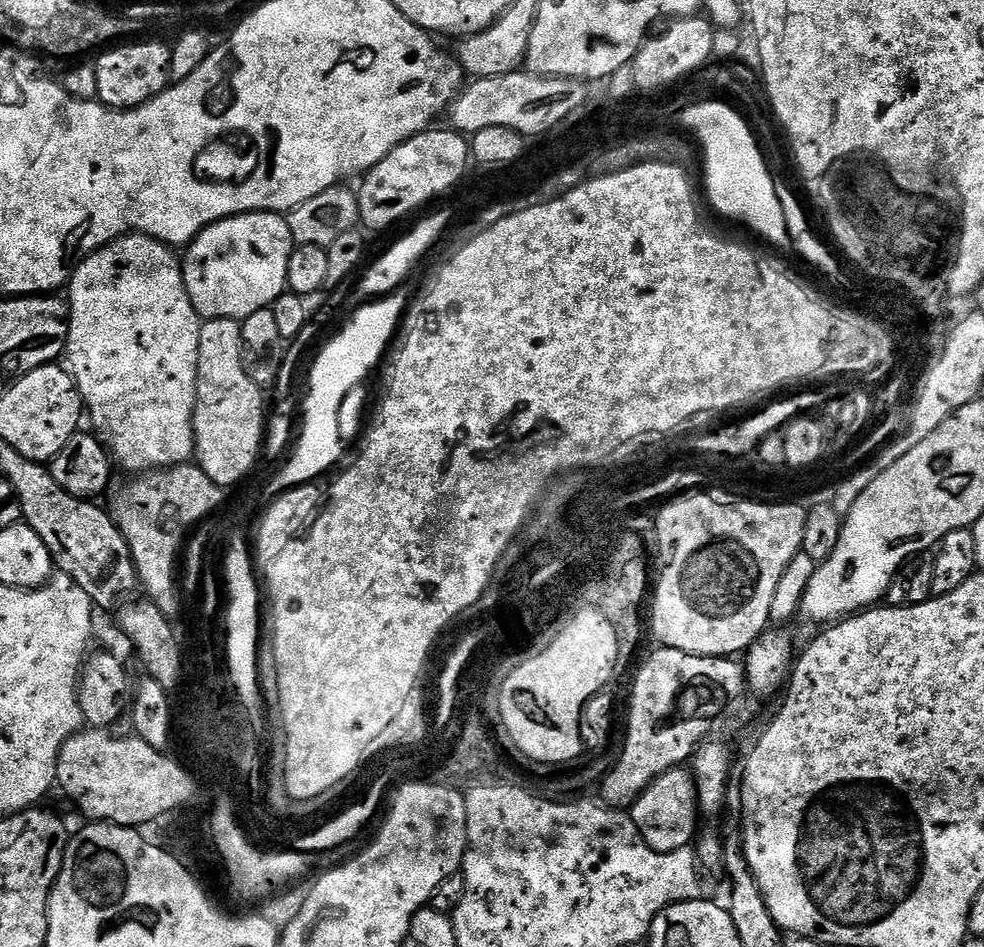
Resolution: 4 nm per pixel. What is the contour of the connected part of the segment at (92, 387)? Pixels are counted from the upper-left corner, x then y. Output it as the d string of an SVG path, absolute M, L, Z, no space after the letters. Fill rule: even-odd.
M120 236L80 261L66 285L67 367L84 398L87 415L92 415L91 427L104 428L103 443L117 461L124 460L132 474L172 470L187 465L184 463L197 455L194 417L202 320L184 289L181 261L172 252L175 251L169 245L153 236Z

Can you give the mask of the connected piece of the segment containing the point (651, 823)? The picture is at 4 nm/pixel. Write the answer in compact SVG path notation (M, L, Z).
M687 767L670 769L662 774L643 792L630 809L632 820L640 836L650 847L659 852L673 852L689 847L696 836L698 797L696 777Z

